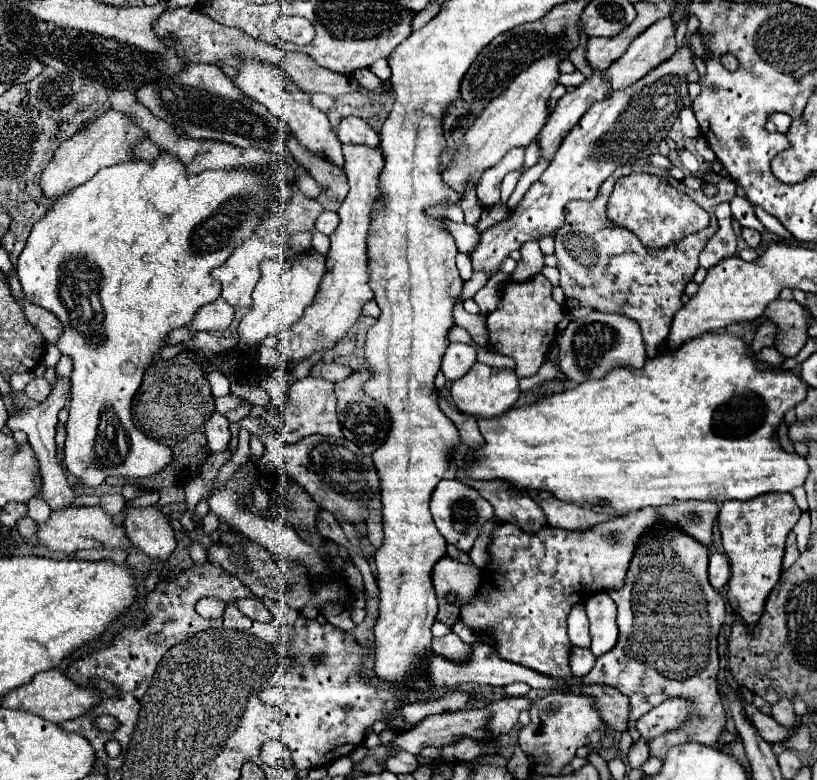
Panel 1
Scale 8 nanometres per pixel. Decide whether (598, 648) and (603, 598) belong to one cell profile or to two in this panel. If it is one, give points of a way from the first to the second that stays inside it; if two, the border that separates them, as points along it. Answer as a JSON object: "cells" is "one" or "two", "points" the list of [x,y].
{"cells":"one","points":[[607,624]]}

